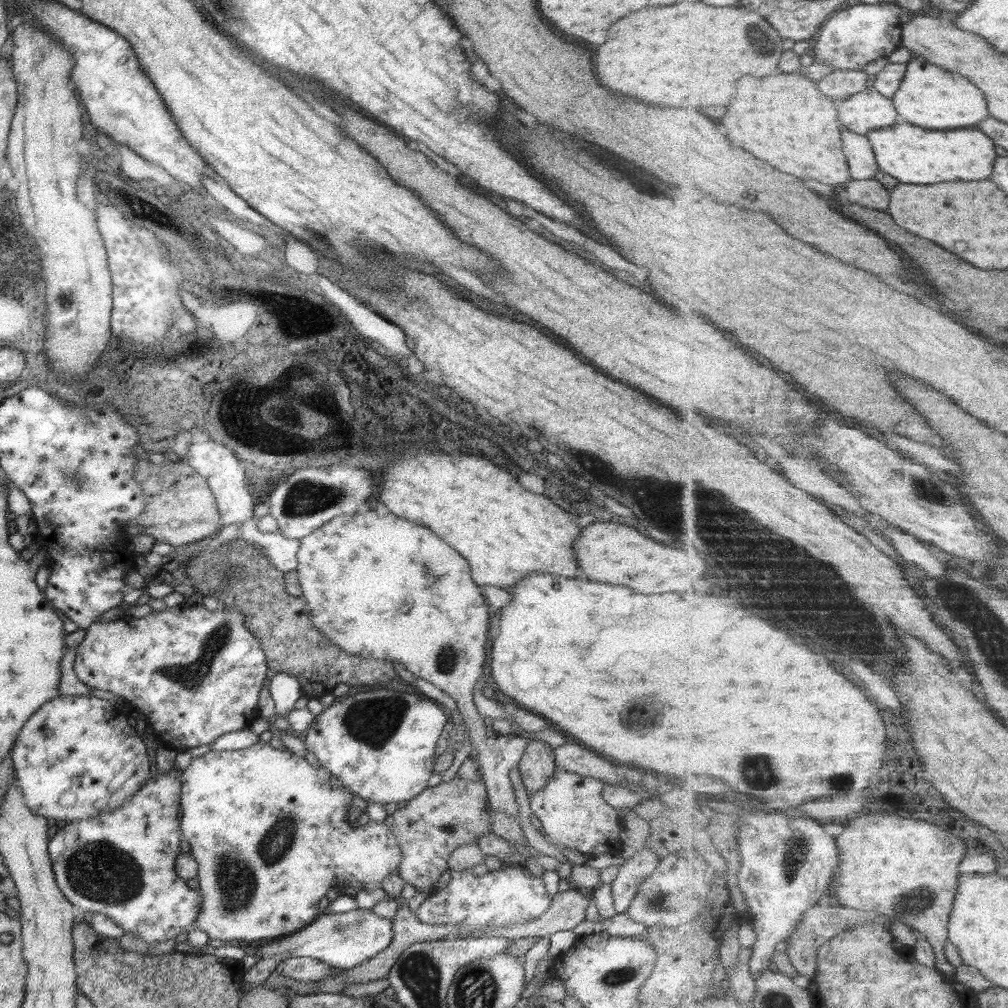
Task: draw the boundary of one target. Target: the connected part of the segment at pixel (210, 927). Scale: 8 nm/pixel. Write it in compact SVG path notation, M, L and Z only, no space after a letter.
M263 741L239 750L218 751L211 749L201 756L191 758L187 767L182 770L178 778L180 782L179 829L182 839L189 844L189 854L193 857L197 867L197 894L200 898L199 909L193 919L193 927L205 932L211 940L251 942L269 938L278 938L297 932L304 926L311 924L318 915L317 903L325 896L329 888L341 889L347 882L358 882L365 891L379 889L383 879L395 875L401 862L401 852L397 838L387 830L383 822L368 821L364 826L351 826L347 820L347 811L351 805L352 792L343 783L323 767L314 767L305 757L293 754L287 749L275 749Z

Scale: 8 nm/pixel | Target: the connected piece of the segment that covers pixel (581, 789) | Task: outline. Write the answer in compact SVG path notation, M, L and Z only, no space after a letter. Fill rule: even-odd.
M560 771L554 772L541 790L529 796L531 814L539 821L547 843L555 849L565 847L591 859L619 853L622 843L617 836L621 816L601 798L602 785L596 778Z

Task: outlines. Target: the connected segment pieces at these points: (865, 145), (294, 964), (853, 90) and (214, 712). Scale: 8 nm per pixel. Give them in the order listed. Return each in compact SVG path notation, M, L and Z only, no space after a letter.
M842 127L842 132L843 144L853 179L874 178L880 166L870 138L867 135L855 134L847 127Z
M305 957L285 958L284 961L278 962L274 968L277 974L293 978L293 980L304 980L311 982L321 980L331 975L338 975L338 969L314 959Z
M833 70L818 82L818 87L836 102L847 100L850 96L863 92L869 87L869 74L864 70Z
M183 602L177 606L166 609L164 611L152 611L146 614L144 617L129 620L115 619L114 621L95 621L90 624L86 629L83 640L76 646L76 652L74 663L72 664L73 672L79 679L79 682L83 682L91 688L97 688L97 690L105 690L105 692L111 692L115 696L120 696L124 702L130 704L134 710L138 713L141 712L145 718L149 721L145 730L153 732L160 744L178 751L187 751L194 746L203 746L203 744L211 744L216 738L219 738L226 732L233 732L234 730L241 730L242 728L248 728L251 721L255 720L255 717L259 716L257 709L257 696L259 689L265 682L265 670L267 666L265 664L263 651L260 649L259 643L251 636L251 633L247 631L247 628L243 624L242 616L236 610L230 610L227 612L222 608L218 608L215 613L207 611L204 607L191 607L187 603Z

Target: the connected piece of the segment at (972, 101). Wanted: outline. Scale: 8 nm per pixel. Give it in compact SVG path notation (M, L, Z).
M912 56L907 66L905 78L892 98L906 122L931 131L943 131L976 128L991 117L986 94L965 76L937 66L924 56Z

